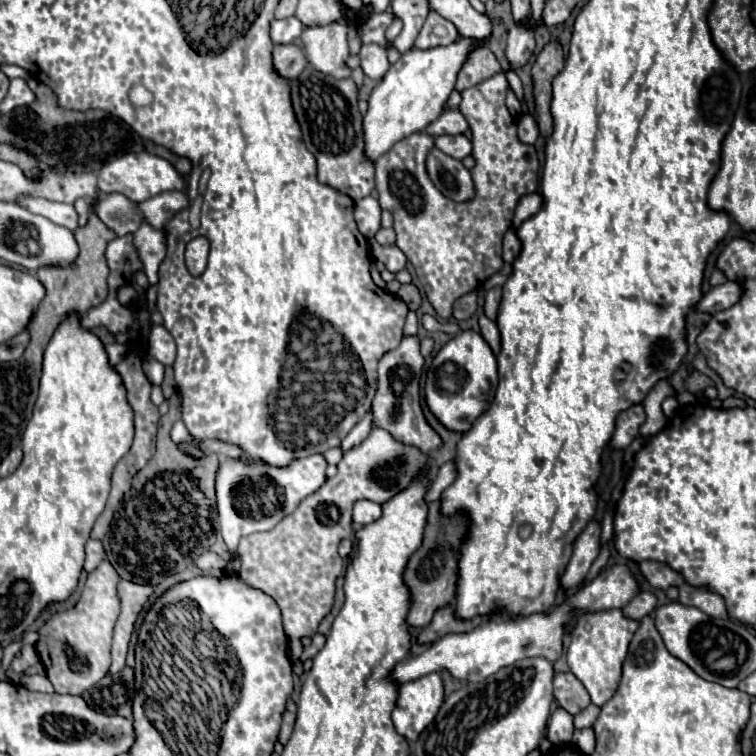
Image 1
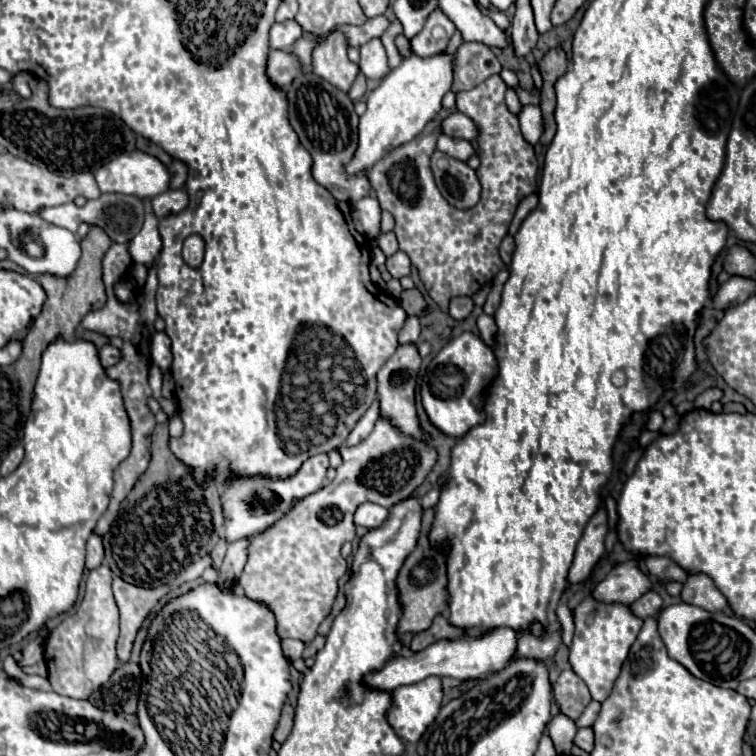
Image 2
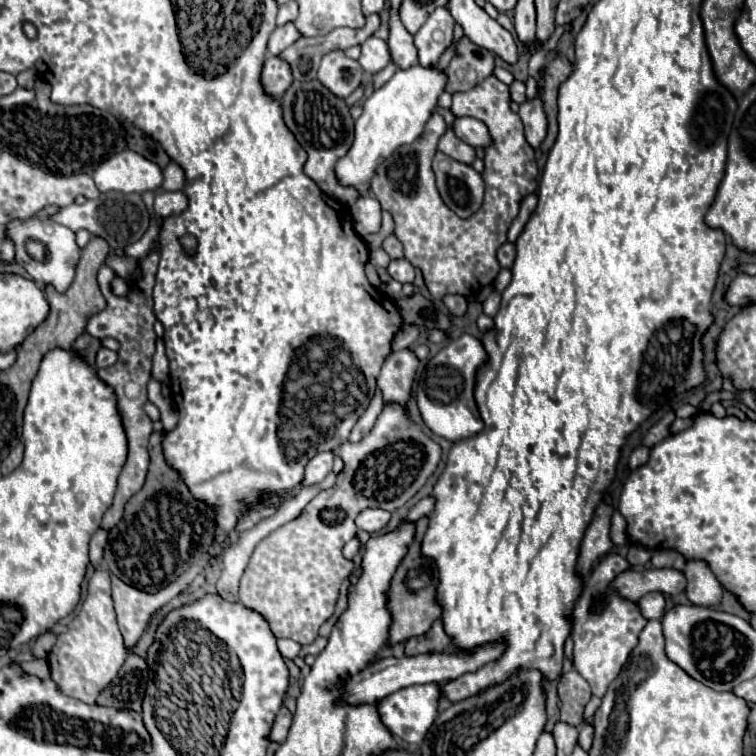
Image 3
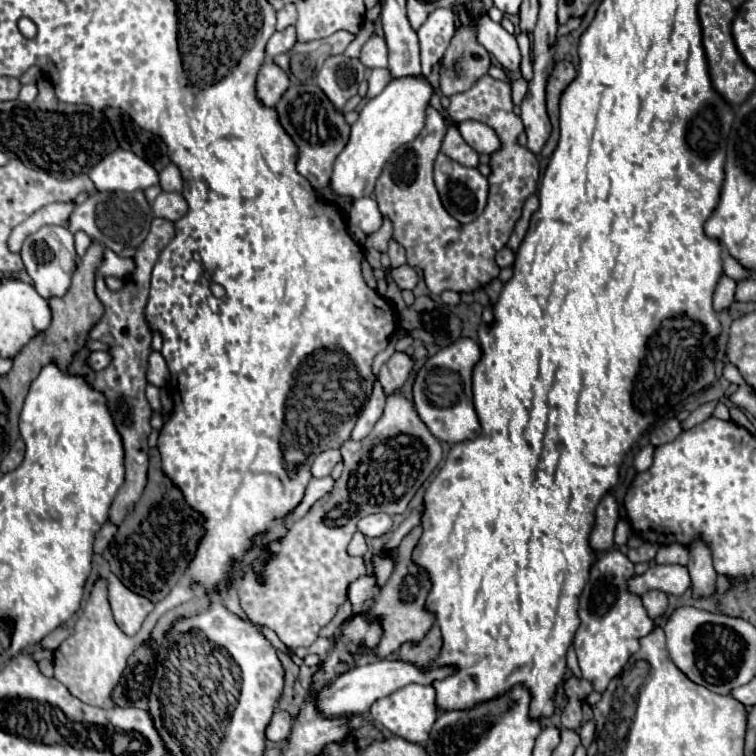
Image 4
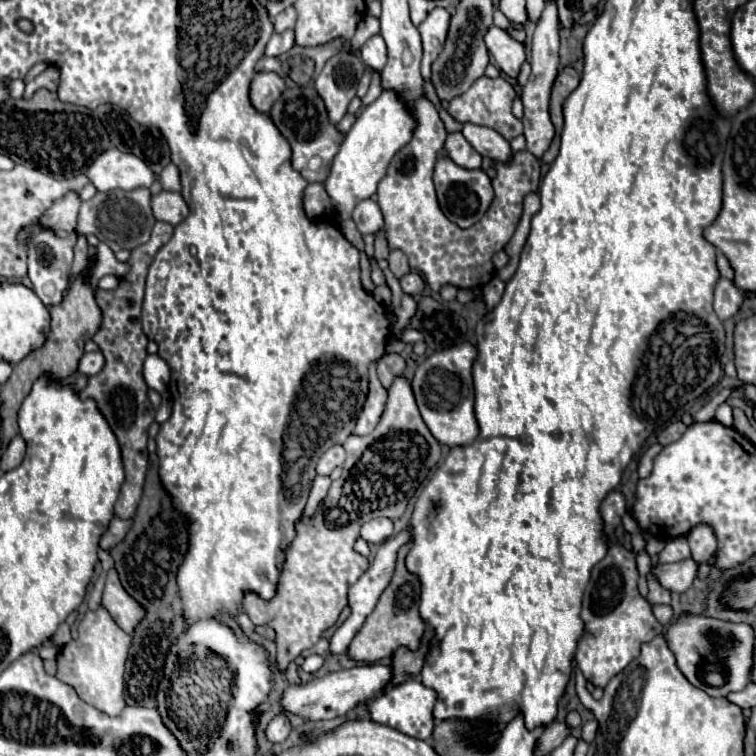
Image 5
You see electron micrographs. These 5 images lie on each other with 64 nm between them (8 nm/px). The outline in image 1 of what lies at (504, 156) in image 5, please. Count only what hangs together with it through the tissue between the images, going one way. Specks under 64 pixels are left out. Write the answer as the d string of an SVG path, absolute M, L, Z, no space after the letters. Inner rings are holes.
M446 110L446 112L442 112L442 116L436 122L432 122L426 128L426 132L432 134L432 136L440 136L440 134L450 134L450 136L466 134L468 132L468 122L460 114L460 110Z

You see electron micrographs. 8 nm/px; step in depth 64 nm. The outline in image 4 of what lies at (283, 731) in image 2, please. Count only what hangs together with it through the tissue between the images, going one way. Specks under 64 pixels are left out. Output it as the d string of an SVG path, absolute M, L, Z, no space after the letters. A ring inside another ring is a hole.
M276 712L266 728L266 738L270 742L280 742L280 740L286 740L292 732L292 718L288 712Z

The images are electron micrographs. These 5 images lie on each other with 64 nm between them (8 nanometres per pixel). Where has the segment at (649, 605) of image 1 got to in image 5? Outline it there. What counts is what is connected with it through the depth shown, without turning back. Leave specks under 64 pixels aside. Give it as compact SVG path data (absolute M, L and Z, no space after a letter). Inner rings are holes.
M648 572L648 602L650 604L670 604L670 592L658 582L654 572Z

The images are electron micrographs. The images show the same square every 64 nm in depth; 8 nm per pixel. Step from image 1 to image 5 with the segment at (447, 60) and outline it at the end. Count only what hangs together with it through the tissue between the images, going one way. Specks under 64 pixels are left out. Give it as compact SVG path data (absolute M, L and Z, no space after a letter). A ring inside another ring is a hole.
M382 92L376 102L362 110L352 130L340 144L340 150L332 162L330 176L324 182L324 188L332 200L332 214L336 214L336 220L350 218L360 200L372 198L376 194L380 180L386 176L390 160L404 144L408 144L414 126L416 124L412 116L394 92Z

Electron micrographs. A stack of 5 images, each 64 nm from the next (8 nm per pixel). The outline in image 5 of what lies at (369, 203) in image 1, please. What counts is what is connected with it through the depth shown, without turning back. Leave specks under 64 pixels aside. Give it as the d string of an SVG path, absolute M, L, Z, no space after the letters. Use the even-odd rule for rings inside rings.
M362 200L354 210L354 222L360 234L376 234L384 226L384 216L374 200Z

